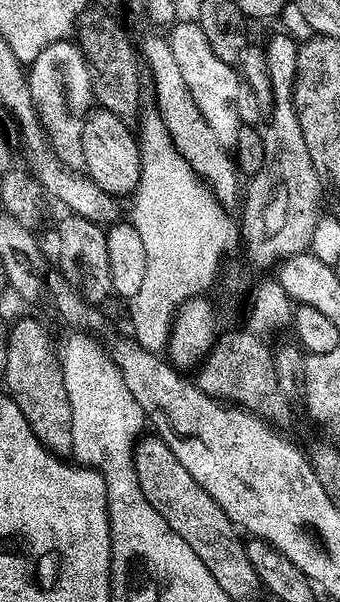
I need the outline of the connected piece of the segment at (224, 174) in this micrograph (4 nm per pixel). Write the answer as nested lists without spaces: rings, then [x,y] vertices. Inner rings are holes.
[[[150,35],[140,43],[140,55],[143,60],[150,62],[150,71],[154,74],[154,91],[156,93],[156,109],[166,122],[170,136],[183,157],[192,165],[194,172],[209,185],[214,196],[227,209],[237,208],[240,196],[244,191],[244,183],[240,178],[240,172],[232,158],[231,152],[216,141],[212,129],[208,129],[208,123],[200,113],[196,101],[192,101],[192,93],[188,93],[188,85],[184,85],[184,77],[180,73],[180,65],[176,57],[172,57],[172,49],[165,38],[158,35]]]

